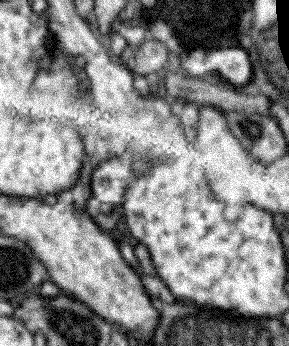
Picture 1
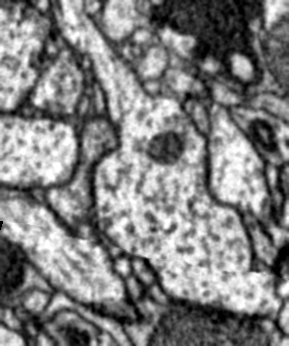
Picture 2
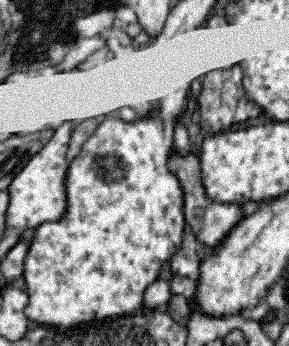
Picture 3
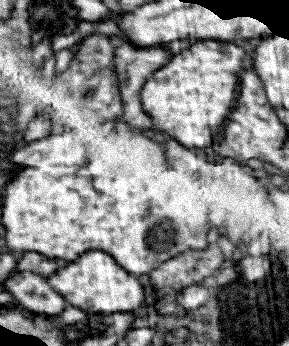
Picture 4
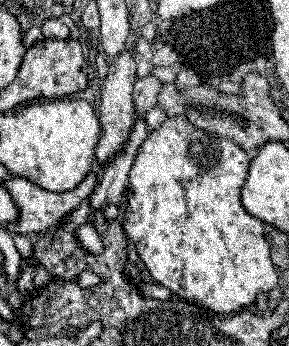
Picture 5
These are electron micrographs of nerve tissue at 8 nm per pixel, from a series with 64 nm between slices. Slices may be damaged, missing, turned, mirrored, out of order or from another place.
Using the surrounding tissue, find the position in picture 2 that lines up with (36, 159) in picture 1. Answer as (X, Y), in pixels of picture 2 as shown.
(31, 154)

